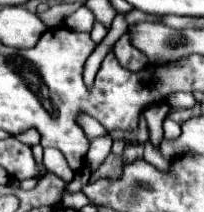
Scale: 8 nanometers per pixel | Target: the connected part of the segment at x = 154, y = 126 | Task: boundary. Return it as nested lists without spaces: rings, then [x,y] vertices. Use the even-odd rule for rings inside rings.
[[[154,103],[143,111],[143,116],[149,128],[149,141],[159,149],[159,143],[163,139],[162,124],[170,111],[167,103]]]

